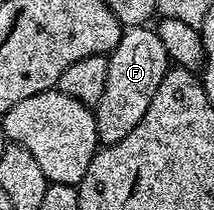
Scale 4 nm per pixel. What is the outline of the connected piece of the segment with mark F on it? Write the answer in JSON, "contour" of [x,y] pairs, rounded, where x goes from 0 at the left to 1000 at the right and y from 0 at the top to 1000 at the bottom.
{"contour":[[[706,129],[603,133],[565,167],[551,219],[505,267],[495,429],[439,505],[449,543],[449,662],[472,690],[519,695],[570,676],[645,581],[664,543],[701,524],[701,486],[738,429],[738,390],[785,343],[794,290],[757,181]]]}

